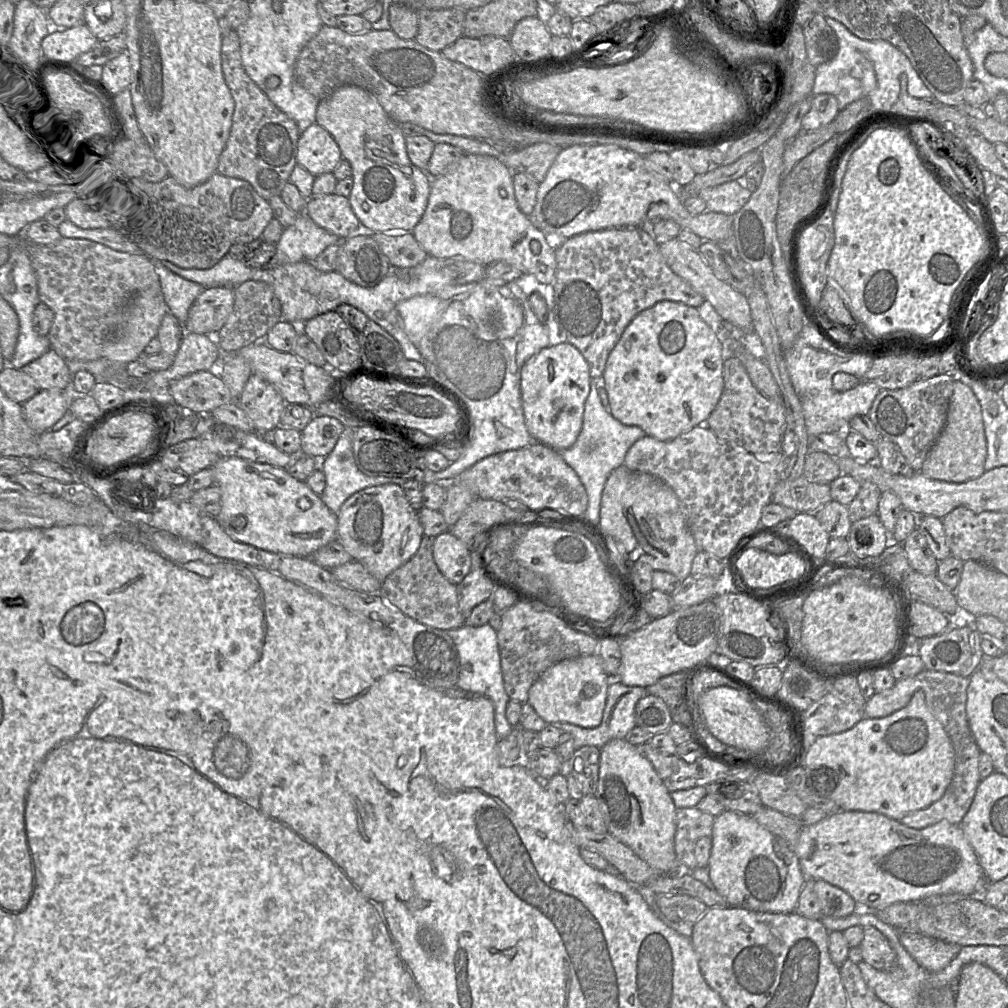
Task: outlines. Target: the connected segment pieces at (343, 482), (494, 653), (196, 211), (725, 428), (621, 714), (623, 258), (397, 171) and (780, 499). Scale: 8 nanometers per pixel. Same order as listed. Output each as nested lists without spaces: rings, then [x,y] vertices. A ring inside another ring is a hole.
[[[346,428],[332,452],[319,460],[319,468],[325,476],[325,489],[320,495],[323,503],[335,514],[354,493],[371,486],[401,485],[406,480],[390,477],[371,477],[362,474],[353,459],[353,428]]]
[[[488,623],[482,626],[462,626],[447,631],[452,638],[459,657],[460,673],[457,687],[475,694],[487,697],[494,705],[495,730],[498,740],[510,734],[513,726],[507,721],[506,707],[510,700],[504,689],[500,652],[498,649],[497,631]]]
[[[218,171],[204,183],[192,188],[184,187],[174,178],[168,176],[160,182],[154,184],[147,184],[138,180],[126,178],[126,180],[114,190],[118,190],[118,195],[121,197],[121,214],[123,213],[125,216],[125,229],[127,229],[129,237],[139,248],[140,253],[146,255],[152,260],[155,260],[156,262],[168,261],[183,269],[204,270],[213,267],[228,256],[230,249],[237,243],[250,242],[252,239],[261,236],[265,227],[274,218],[269,202],[261,197],[249,182],[239,178],[224,176]]]
[[[737,357],[723,363],[724,389],[708,418],[709,429],[722,441],[735,444],[754,455],[781,453],[782,438],[787,430],[785,407],[780,398],[766,398],[752,384]]]
[[[612,682],[607,690],[607,699],[601,723],[594,728],[583,728],[570,723],[558,725],[562,732],[569,732],[574,738],[574,749],[595,746],[601,749],[612,739],[624,739],[635,726],[635,707],[646,695],[646,688],[626,686]]]
[[[647,227],[590,231],[554,242],[556,273],[553,319],[587,361],[591,379],[602,376],[607,358],[625,328],[641,311],[660,301],[699,308],[705,299],[666,264],[659,243]]]
[[[355,85],[340,86],[321,99],[316,110],[316,123],[331,134],[341,150],[342,158],[352,167],[354,183],[348,199],[359,221],[372,232],[412,232],[426,210],[431,177],[409,159],[400,124],[385,112],[371,92]]]
[[[803,475],[793,481],[780,481],[771,502],[792,508],[797,512],[816,512],[832,501],[830,485],[807,480]]]

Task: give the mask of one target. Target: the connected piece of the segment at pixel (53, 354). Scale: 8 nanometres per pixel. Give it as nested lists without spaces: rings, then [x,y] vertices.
[[[53,348],[25,365],[21,370],[34,380],[40,390],[65,390],[71,385],[71,372],[67,361]]]

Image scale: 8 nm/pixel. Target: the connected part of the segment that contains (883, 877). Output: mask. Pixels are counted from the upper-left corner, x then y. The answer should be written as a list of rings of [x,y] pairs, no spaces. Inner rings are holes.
[[[838,810],[829,814],[816,824],[802,827],[798,841],[793,846],[793,850],[799,859],[800,868],[805,877],[813,880],[824,880],[841,888],[855,900],[858,907],[866,910],[878,911],[896,902],[919,902],[922,900],[929,900],[933,897],[949,894],[962,894],[968,897],[981,896],[982,898],[983,889],[987,885],[984,871],[979,864],[978,858],[966,836],[964,835],[960,825],[952,824],[947,820],[942,820],[934,825],[930,825],[922,829],[914,829],[907,827],[898,820],[894,820],[877,812]]]

